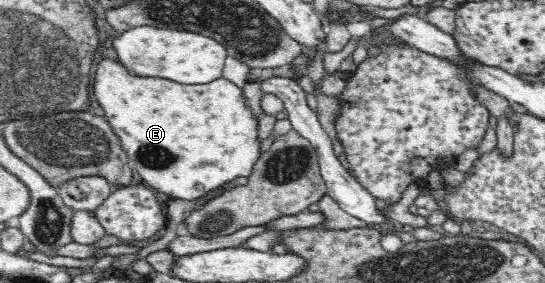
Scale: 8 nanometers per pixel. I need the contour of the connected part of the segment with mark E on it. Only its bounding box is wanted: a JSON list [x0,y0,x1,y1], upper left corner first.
[95,58,262,201]

